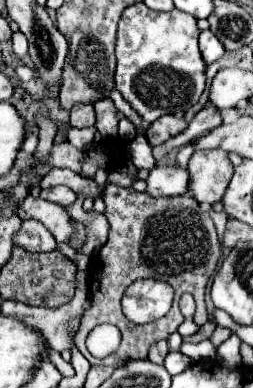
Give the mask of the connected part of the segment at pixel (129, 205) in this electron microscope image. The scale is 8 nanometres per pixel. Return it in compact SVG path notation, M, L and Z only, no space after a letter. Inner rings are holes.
M108 186L104 190L106 204L106 220L110 222L110 236L102 250L90 260L90 306L82 316L82 324L78 334L74 336L74 344L86 356L90 364L116 364L126 360L140 360L148 356L148 350L154 342L166 340L178 326L184 322L184 316L178 308L180 296L184 292L192 294L196 300L194 322L198 326L208 322L208 310L204 302L206 284L216 270L220 260L220 244L216 236L216 228L208 212L190 196L174 196L174 198L150 198L144 192L136 192L132 188ZM138 278L166 278L166 282L174 288L176 298L172 310L150 324L138 326L130 322L122 310L120 300L126 288ZM102 322L118 326L122 332L122 342L118 350L106 358L96 358L86 350L86 336L90 330Z

